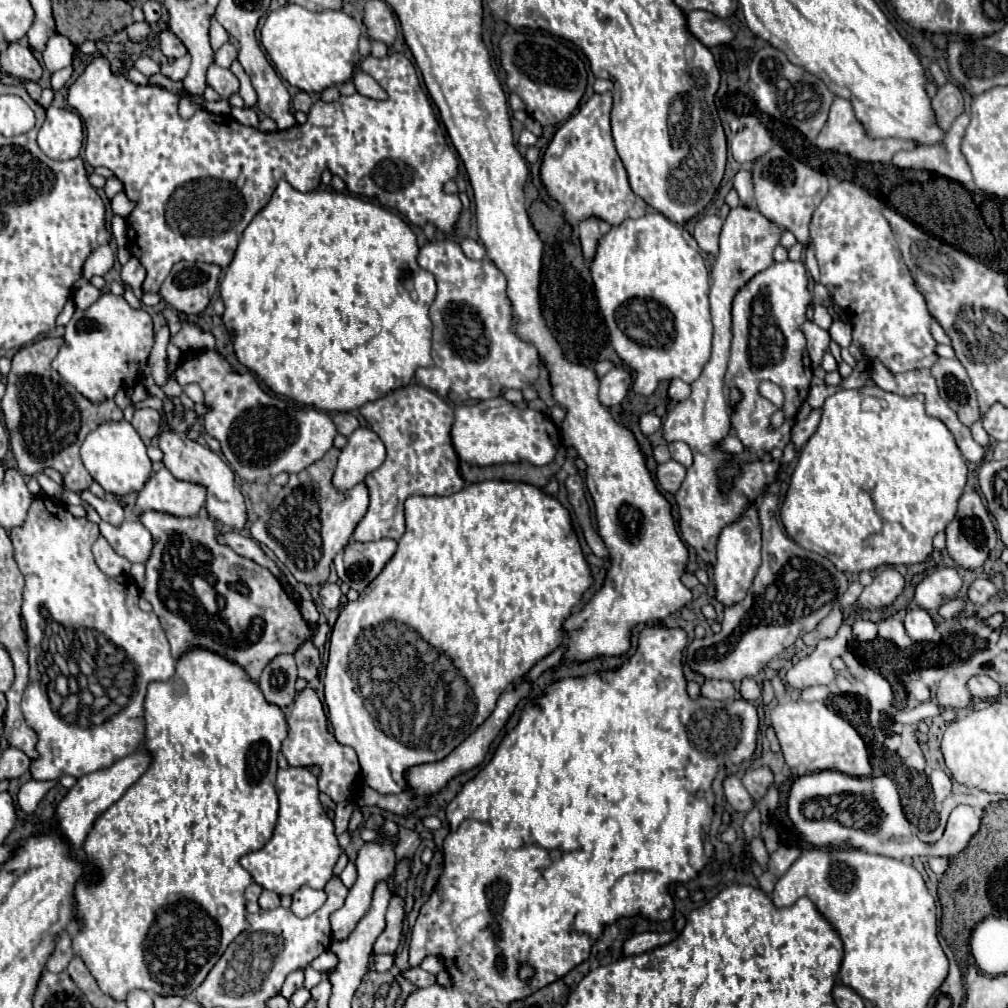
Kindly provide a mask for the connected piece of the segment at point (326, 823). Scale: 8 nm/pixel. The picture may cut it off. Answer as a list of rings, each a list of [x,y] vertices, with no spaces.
[[[285,768],[277,772],[275,787],[279,796],[279,820],[273,838],[261,850],[243,856],[241,866],[259,886],[279,896],[293,894],[299,886],[323,890],[333,876],[333,866],[339,860],[341,848],[335,826],[319,802],[317,778],[307,768]]]

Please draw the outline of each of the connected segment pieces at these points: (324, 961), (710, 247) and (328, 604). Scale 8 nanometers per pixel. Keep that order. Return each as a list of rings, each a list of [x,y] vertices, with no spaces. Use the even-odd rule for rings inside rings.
[[[327,950],[327,952],[323,952],[321,956],[317,956],[317,958],[311,962],[311,966],[317,968],[317,970],[323,970],[323,968],[333,968],[337,962],[339,962],[339,958],[335,956],[335,952]]]
[[[715,214],[703,216],[701,220],[697,220],[695,230],[693,230],[693,238],[697,240],[699,248],[707,254],[717,254],[719,252],[719,232],[721,232],[723,220]]]
[[[329,582],[321,584],[321,588],[319,588],[319,598],[321,598],[321,602],[323,602],[325,608],[329,608],[329,610],[339,608],[339,598],[341,598],[339,584],[329,584]]]

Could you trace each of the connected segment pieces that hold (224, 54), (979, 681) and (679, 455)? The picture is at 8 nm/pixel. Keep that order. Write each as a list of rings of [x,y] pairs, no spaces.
[[[231,42],[223,44],[223,46],[217,50],[217,64],[223,66],[223,68],[229,68],[235,58],[237,58],[237,48],[235,48]]]
[[[975,676],[969,680],[969,690],[975,700],[1001,700],[1003,690],[1001,686],[991,680],[989,676]]]
[[[671,442],[669,444],[669,452],[671,452],[671,458],[677,460],[679,464],[683,464],[685,468],[689,468],[693,464],[693,456],[691,456],[691,450],[685,442]]]

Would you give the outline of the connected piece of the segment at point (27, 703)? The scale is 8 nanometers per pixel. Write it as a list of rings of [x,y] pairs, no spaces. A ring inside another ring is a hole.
[[[39,496],[39,498],[33,500],[33,504],[29,508],[29,516],[27,516],[23,528],[13,528],[9,534],[11,534],[13,548],[15,548],[15,560],[17,560],[19,570],[21,570],[25,580],[23,620],[25,634],[27,634],[27,648],[29,648],[29,684],[27,684],[27,688],[23,692],[21,712],[23,712],[29,728],[33,728],[37,732],[37,736],[39,736],[37,752],[41,754],[39,760],[31,762],[31,774],[33,774],[35,780],[59,780],[59,776],[63,776],[63,774],[79,778],[79,776],[85,776],[89,772],[95,772],[95,770],[111,766],[115,760],[119,760],[119,758],[123,758],[127,754],[133,754],[143,744],[143,740],[145,740],[143,700],[145,700],[145,694],[147,694],[147,686],[151,682],[167,682],[167,680],[171,680],[171,676],[175,674],[175,660],[171,656],[171,650],[169,650],[169,644],[167,644],[167,636],[165,636],[155,612],[143,612],[137,606],[139,604],[139,588],[137,588],[137,584],[133,580],[119,582],[117,578],[111,578],[111,576],[103,574],[97,568],[95,558],[91,554],[91,546],[99,536],[97,524],[89,522],[87,518],[75,518],[67,510],[65,510],[65,514],[57,514],[57,506],[51,500],[47,500],[45,496]]]

